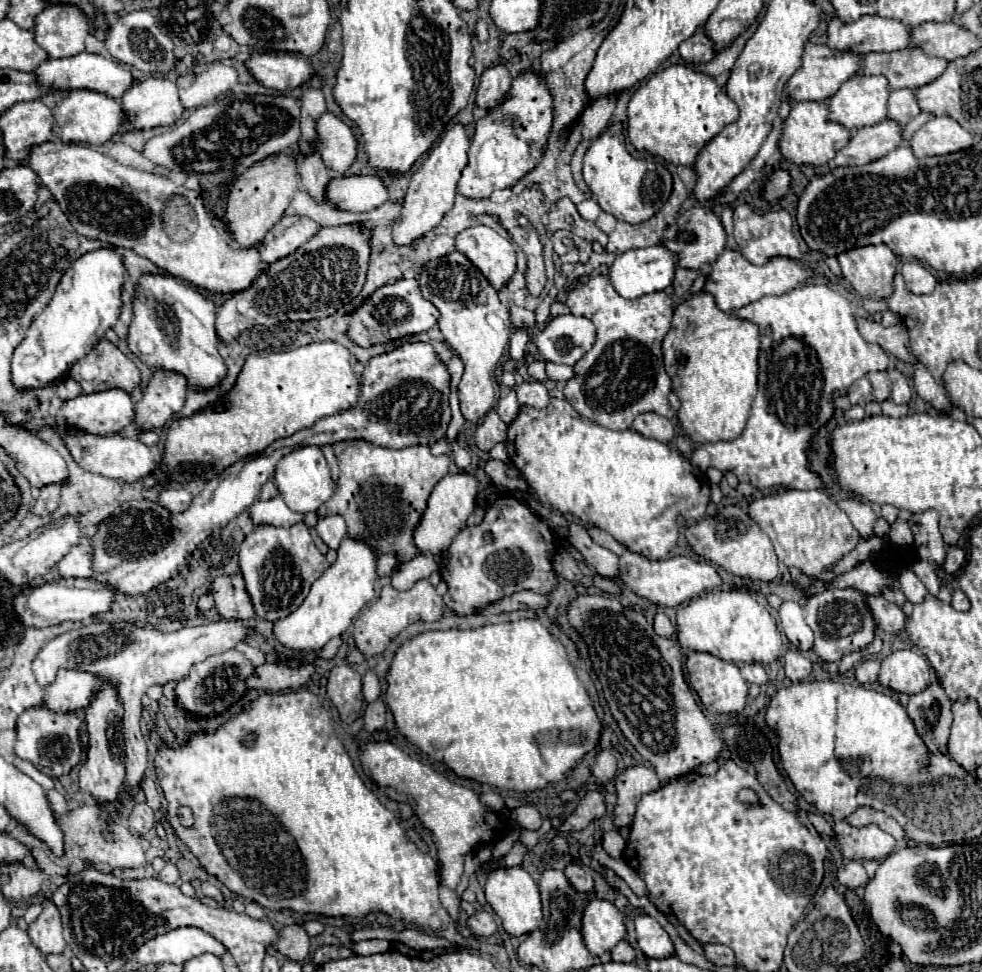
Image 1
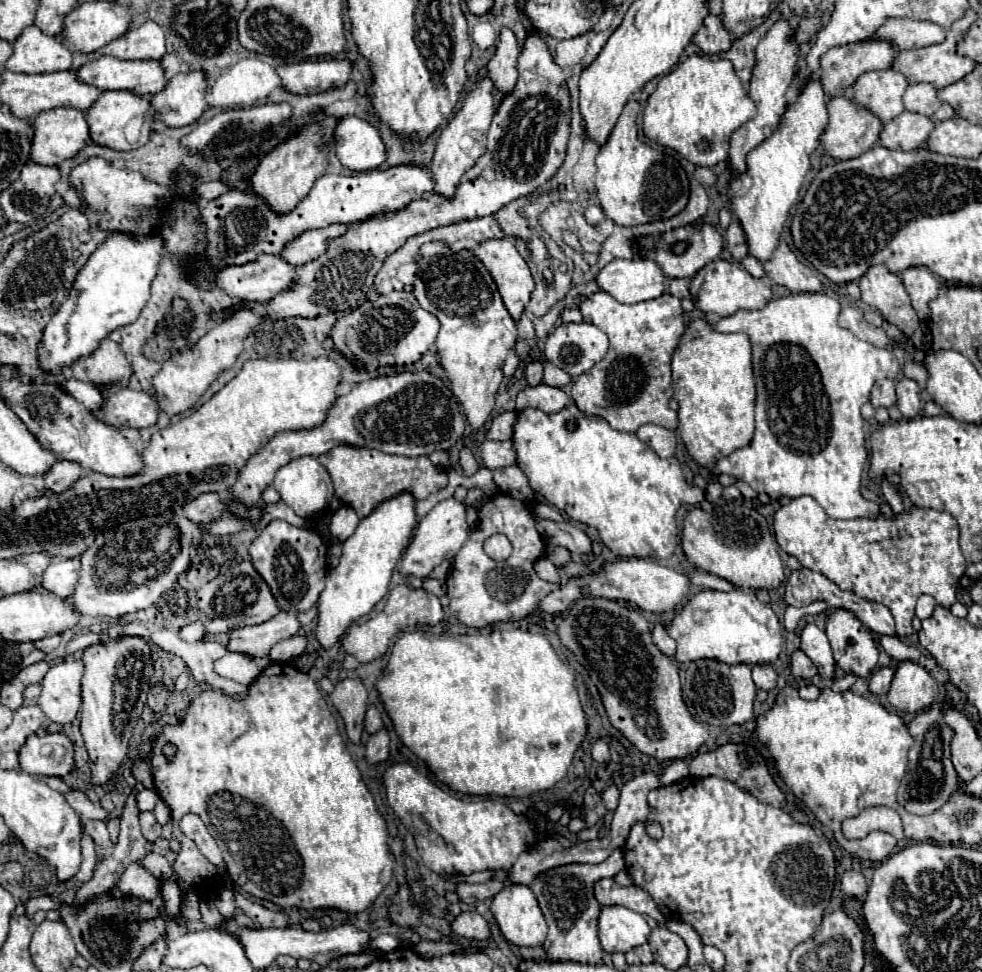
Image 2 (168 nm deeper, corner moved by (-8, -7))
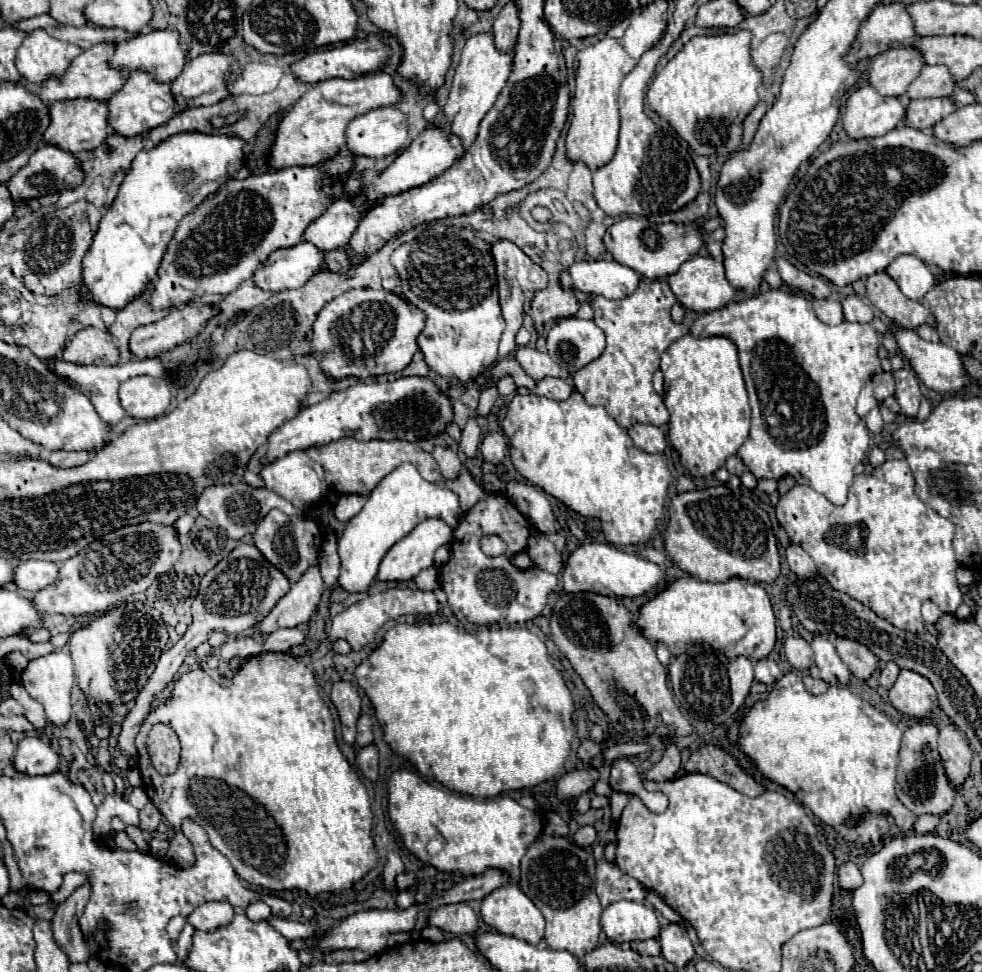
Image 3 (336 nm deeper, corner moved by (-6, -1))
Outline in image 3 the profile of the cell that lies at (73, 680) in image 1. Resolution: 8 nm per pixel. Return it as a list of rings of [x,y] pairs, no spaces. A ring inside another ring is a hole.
[[[56,649],[50,655],[32,659],[28,663],[28,667],[24,669],[22,681],[24,681],[24,687],[30,693],[30,697],[36,699],[44,707],[50,723],[54,723],[54,725],[68,723],[68,719],[72,715],[70,693],[72,693],[72,685],[74,685],[74,663],[72,663],[72,657],[66,651]]]

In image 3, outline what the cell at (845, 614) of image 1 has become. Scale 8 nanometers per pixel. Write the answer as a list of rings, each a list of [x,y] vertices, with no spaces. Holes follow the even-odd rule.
[[[838,637],[834,645],[836,645],[840,659],[848,665],[854,677],[868,679],[874,673],[878,657],[868,647],[864,647],[862,643],[854,639],[844,639],[844,637]]]

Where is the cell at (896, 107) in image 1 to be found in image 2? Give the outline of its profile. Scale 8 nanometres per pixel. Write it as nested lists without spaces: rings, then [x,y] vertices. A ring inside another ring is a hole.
[[[914,83],[904,93],[904,105],[912,113],[928,113],[928,109],[936,113],[942,101],[936,97],[936,89],[930,83]]]

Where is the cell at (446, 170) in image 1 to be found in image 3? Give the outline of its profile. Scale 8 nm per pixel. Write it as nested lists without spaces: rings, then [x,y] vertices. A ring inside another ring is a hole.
[[[490,33],[488,35],[472,35],[466,41],[466,45],[462,49],[460,65],[456,69],[456,75],[454,75],[450,97],[444,105],[444,115],[446,115],[444,129],[450,135],[456,135],[462,141],[462,147],[470,147],[476,141],[480,121],[494,105],[500,89],[506,85],[510,69],[512,69],[512,55],[498,53],[494,49]]]

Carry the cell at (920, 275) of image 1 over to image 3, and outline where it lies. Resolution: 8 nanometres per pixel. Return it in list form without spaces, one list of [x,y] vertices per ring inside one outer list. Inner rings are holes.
[[[900,255],[898,259],[894,259],[886,267],[886,273],[898,283],[900,291],[912,301],[922,301],[924,295],[934,287],[934,275],[926,267],[926,263],[912,255]]]

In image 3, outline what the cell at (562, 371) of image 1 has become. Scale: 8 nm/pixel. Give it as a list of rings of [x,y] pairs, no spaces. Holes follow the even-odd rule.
[[[520,347],[516,351],[516,359],[534,381],[540,381],[544,377],[560,377],[560,379],[570,377],[570,373],[564,371],[558,363],[554,363],[548,353],[540,353],[534,347]]]

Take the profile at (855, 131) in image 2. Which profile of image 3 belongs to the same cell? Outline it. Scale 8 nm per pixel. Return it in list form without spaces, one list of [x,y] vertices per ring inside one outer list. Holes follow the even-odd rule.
[[[868,83],[848,95],[842,127],[850,139],[880,137],[904,121],[904,105],[896,97],[882,97]]]

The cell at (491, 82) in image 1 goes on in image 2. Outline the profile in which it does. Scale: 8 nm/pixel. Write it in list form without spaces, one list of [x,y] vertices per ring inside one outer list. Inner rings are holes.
[[[504,27],[500,31],[496,53],[488,61],[490,77],[496,85],[496,89],[500,89],[502,93],[510,93],[510,89],[514,89],[514,85],[516,85],[516,79],[518,79],[518,71],[516,71],[518,53],[520,53],[520,45],[516,41],[516,35],[512,33],[512,29]]]

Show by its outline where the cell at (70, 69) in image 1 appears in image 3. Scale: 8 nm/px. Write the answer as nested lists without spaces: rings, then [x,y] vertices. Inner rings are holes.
[[[152,31],[148,35],[136,35],[134,39],[116,45],[112,55],[112,67],[124,67],[124,71],[148,71],[156,83],[174,81],[180,75],[184,61],[186,53],[180,49],[176,31]]]

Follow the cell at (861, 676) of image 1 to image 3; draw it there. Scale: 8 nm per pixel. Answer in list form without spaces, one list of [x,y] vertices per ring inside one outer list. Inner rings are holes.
[[[888,661],[888,663],[882,667],[882,671],[880,671],[880,685],[882,685],[884,689],[890,689],[890,687],[894,685],[896,677],[898,677],[898,671],[900,671],[900,667],[898,667],[896,663]]]

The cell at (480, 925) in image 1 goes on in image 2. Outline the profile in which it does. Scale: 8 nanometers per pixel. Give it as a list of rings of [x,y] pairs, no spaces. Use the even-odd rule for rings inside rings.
[[[462,911],[452,923],[452,933],[466,939],[488,939],[490,937],[490,925],[488,921],[476,913],[476,911]]]

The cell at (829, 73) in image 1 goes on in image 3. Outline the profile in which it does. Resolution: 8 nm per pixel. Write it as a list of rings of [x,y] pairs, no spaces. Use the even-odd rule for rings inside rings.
[[[876,5],[868,19],[862,23],[850,53],[848,63],[856,65],[862,59],[872,59],[880,55],[880,51],[888,51],[892,47],[910,47],[916,39],[914,25],[906,13],[906,5]]]

